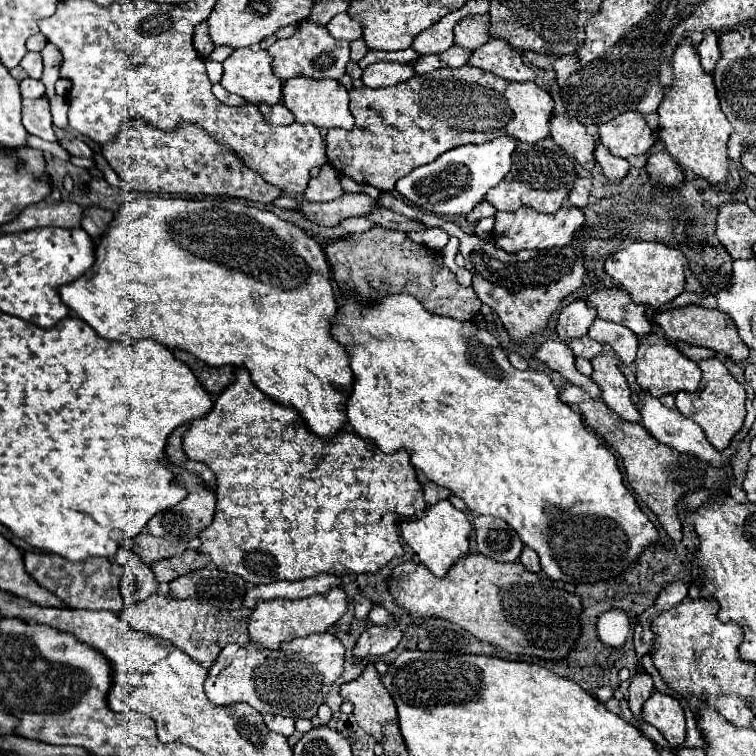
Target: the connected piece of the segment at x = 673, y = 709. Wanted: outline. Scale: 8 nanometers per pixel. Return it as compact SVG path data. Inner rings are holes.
M654 691L644 703L644 721L654 725L670 743L670 747L684 747L686 717L682 705L664 693Z

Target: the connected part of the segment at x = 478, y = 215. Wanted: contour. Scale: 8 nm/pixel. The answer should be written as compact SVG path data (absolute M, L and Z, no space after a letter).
M480 201L480 205L466 217L470 223L476 223L476 221L480 221L482 217L492 217L496 213L496 209L488 203L488 201Z

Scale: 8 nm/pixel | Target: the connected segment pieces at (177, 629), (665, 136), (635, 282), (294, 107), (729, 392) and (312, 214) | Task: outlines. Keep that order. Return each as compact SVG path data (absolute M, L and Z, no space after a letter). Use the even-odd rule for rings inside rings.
M150 595L144 601L138 601L134 605L126 605L126 609L120 613L120 617L136 631L144 631L150 635L156 635L160 639L166 639L174 643L178 649L182 649L186 655L190 655L198 663L206 661L216 661L218 653L228 645L228 643L238 643L238 645L248 645L250 635L248 635L248 617L250 609L242 607L236 611L226 611L226 609L216 609L214 605L200 603L196 599L174 599L170 595Z
M682 39L674 49L668 63L660 67L658 75L664 85L664 97L658 107L658 137L664 141L666 151L684 167L696 175L718 183L728 173L726 143L732 133L732 125L720 109L718 95L710 73L700 65L700 55L692 47L690 39Z
M636 241L628 249L622 249L610 259L606 259L606 273L614 277L636 303L644 303L656 311L668 305L670 301L674 301L684 291L686 267L688 267L688 259L682 251L652 241L650 243Z
M292 77L282 87L282 103L294 113L298 123L314 123L320 129L352 129L354 117L348 109L348 91L340 81L334 79L312 79L312 77Z
M708 359L708 361L700 361L698 363L702 369L702 381L700 387L692 393L678 393L676 395L676 409L692 419L696 425L700 425L700 429L704 431L706 439L714 445L716 451L724 451L732 437L742 429L744 425L744 417L746 417L746 391L742 387L742 383L738 383L726 369L724 361L720 359Z
M344 193L342 197L328 203L310 203L302 201L300 211L318 225L340 225L348 217L366 217L378 207L378 201L364 193Z

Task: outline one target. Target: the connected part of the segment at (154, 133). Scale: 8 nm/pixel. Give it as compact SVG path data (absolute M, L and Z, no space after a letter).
M140 117L126 121L112 143L102 145L106 161L122 175L124 187L138 193L162 195L228 195L236 199L274 203L282 191L268 185L260 173L244 165L244 161L228 147L220 145L202 127L180 121L174 129L158 129Z

